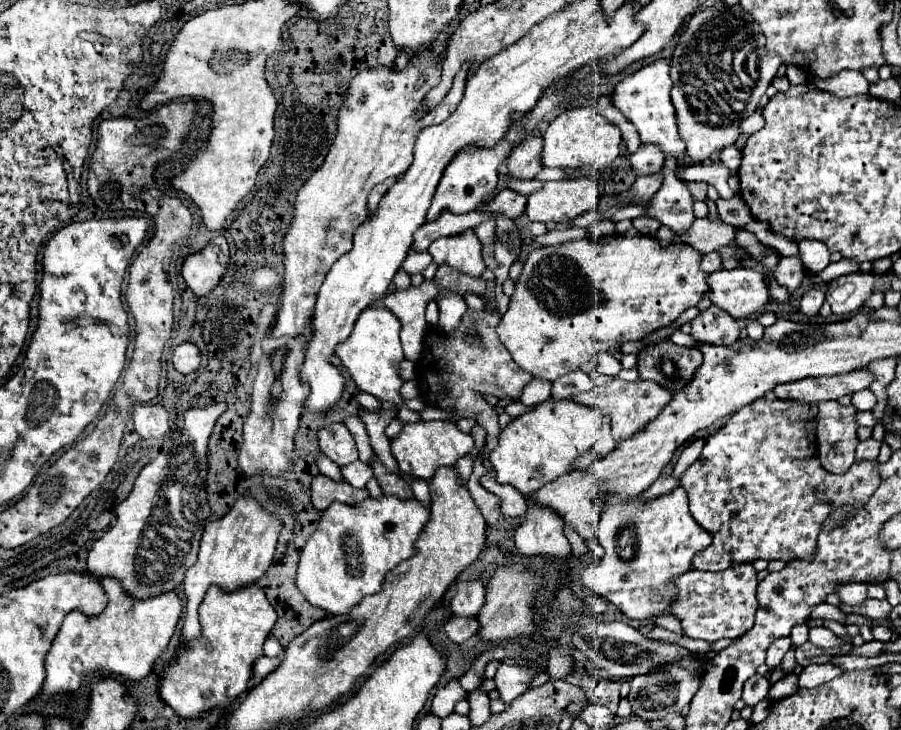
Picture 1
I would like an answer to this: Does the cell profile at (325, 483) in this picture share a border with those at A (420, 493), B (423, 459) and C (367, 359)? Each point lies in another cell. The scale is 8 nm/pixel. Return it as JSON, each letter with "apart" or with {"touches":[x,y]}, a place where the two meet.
{"A":"apart","B":"apart","C":"apart"}

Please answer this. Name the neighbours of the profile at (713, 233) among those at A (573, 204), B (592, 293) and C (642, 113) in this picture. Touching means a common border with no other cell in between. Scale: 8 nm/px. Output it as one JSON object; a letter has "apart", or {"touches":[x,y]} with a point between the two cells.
{"A":"apart","B":{"touches":[691,247]},"C":"apart"}

